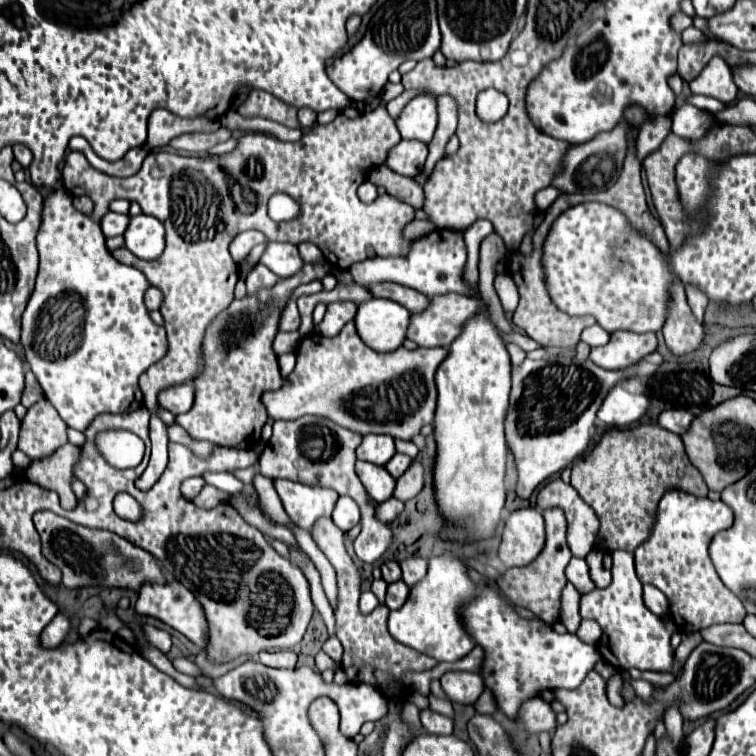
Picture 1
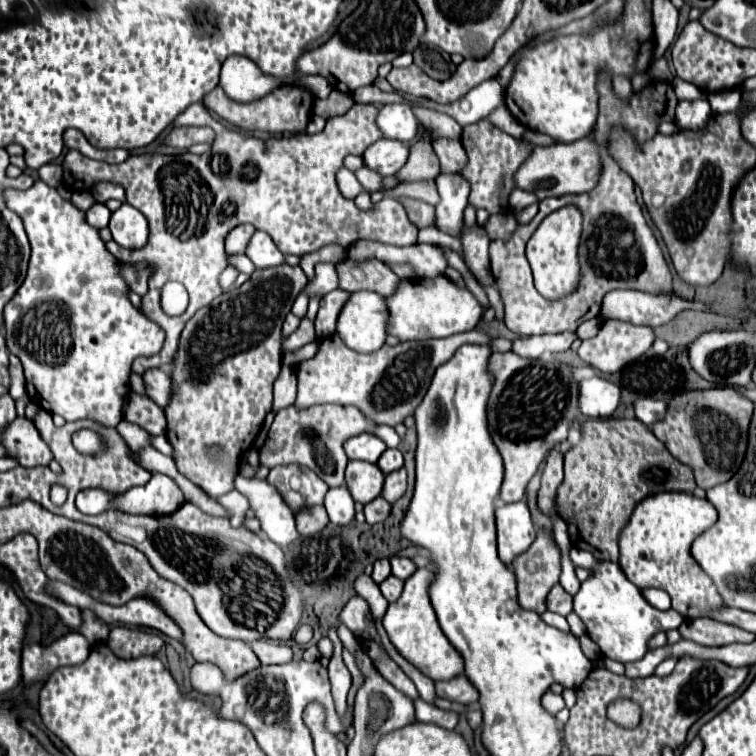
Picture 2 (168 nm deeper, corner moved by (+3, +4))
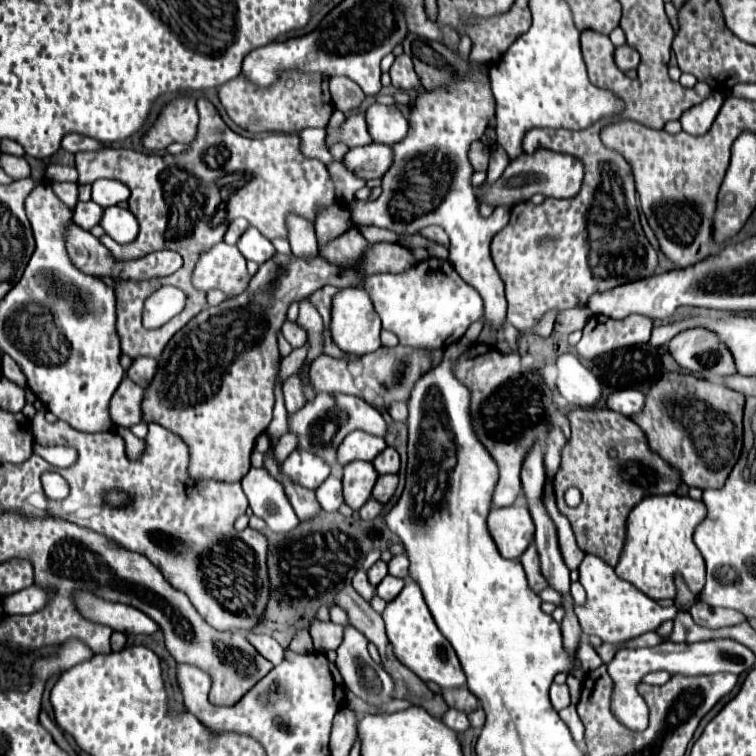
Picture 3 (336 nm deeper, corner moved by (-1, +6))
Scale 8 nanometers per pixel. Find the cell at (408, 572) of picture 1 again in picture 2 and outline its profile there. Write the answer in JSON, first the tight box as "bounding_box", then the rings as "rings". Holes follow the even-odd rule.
{"bounding_box":[390,557,416,581],"rings":[[[390,557],[390,565],[392,565],[392,575],[402,581],[416,571],[416,565],[406,557]]]}

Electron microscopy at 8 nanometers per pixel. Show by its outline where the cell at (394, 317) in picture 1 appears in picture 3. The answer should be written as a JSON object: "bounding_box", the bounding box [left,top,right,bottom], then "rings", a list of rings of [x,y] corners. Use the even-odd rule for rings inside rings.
{"bounding_box":[330,287,380,355],"rings":[[[346,287],[340,289],[338,295],[332,301],[332,323],[330,323],[330,333],[334,343],[344,351],[344,353],[354,353],[354,355],[366,355],[376,351],[380,343],[380,317],[374,313],[374,305],[370,301],[370,295],[362,287]]]}

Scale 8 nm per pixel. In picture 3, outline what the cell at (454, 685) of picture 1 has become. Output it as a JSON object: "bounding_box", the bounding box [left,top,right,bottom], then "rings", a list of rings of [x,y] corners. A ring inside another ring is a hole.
{"bounding_box":[442,687,478,713],"rings":[[[458,687],[458,689],[444,689],[442,697],[448,707],[454,707],[464,713],[472,713],[478,707],[478,699],[470,693],[468,687]]]}

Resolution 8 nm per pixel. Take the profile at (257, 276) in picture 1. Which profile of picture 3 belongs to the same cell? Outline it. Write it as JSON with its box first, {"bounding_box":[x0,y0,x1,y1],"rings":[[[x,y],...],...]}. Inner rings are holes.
{"bounding_box":[192,243,250,297],"rings":[[[218,243],[200,257],[192,281],[196,289],[222,289],[228,297],[236,297],[248,287],[250,275],[238,247]]]}

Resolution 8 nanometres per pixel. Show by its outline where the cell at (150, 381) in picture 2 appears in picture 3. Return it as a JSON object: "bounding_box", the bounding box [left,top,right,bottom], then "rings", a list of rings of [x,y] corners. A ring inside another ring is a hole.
{"bounding_box":[126,357,158,389],"rings":[[[138,357],[138,359],[134,359],[134,363],[132,363],[132,367],[128,369],[126,375],[128,375],[136,385],[140,385],[140,387],[146,389],[146,385],[150,385],[150,381],[154,379],[156,369],[158,369],[156,359],[152,359],[152,357]]]}

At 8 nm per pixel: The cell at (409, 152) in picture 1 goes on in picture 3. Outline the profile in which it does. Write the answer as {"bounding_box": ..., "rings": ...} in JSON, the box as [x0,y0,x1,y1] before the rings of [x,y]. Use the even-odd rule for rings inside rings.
{"bounding_box":[344,143,394,179],"rings":[[[370,143],[370,145],[358,147],[358,149],[354,147],[344,157],[344,165],[362,179],[384,177],[386,169],[390,169],[392,161],[394,161],[392,147],[378,145],[378,143]]]}

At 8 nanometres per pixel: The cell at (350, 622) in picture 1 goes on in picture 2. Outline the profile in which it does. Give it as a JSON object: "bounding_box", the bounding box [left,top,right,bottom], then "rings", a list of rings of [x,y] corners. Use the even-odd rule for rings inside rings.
{"bounding_box":[296,505,328,537],"rings":[[[314,505],[314,507],[300,509],[296,513],[296,521],[298,521],[298,533],[306,537],[322,531],[322,527],[326,527],[328,523],[328,515],[322,505]]]}

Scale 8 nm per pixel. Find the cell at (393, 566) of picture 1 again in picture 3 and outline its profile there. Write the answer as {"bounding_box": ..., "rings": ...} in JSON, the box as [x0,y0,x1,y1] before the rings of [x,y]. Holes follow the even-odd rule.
{"bounding_box":[368,559,388,585],"rings":[[[382,559],[376,561],[376,563],[372,565],[372,569],[368,571],[368,579],[370,579],[372,585],[378,585],[386,575],[388,575],[388,563],[384,563]]]}

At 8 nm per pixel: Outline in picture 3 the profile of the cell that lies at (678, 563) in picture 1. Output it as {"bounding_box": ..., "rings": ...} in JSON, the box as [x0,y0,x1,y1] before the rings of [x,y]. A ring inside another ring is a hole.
{"bounding_box":[616,495,706,599],"rings":[[[648,495],[628,515],[626,543],[616,565],[616,575],[636,585],[652,599],[676,597],[676,575],[684,579],[694,595],[704,589],[704,559],[694,545],[694,529],[704,521],[706,505],[680,495]]]}

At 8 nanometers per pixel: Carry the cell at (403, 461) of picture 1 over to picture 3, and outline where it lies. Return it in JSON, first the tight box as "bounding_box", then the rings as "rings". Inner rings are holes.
{"bounding_box":[374,447,400,475],"rings":[[[386,447],[374,461],[374,467],[380,475],[386,475],[386,473],[398,473],[400,469],[400,455],[394,447]]]}

